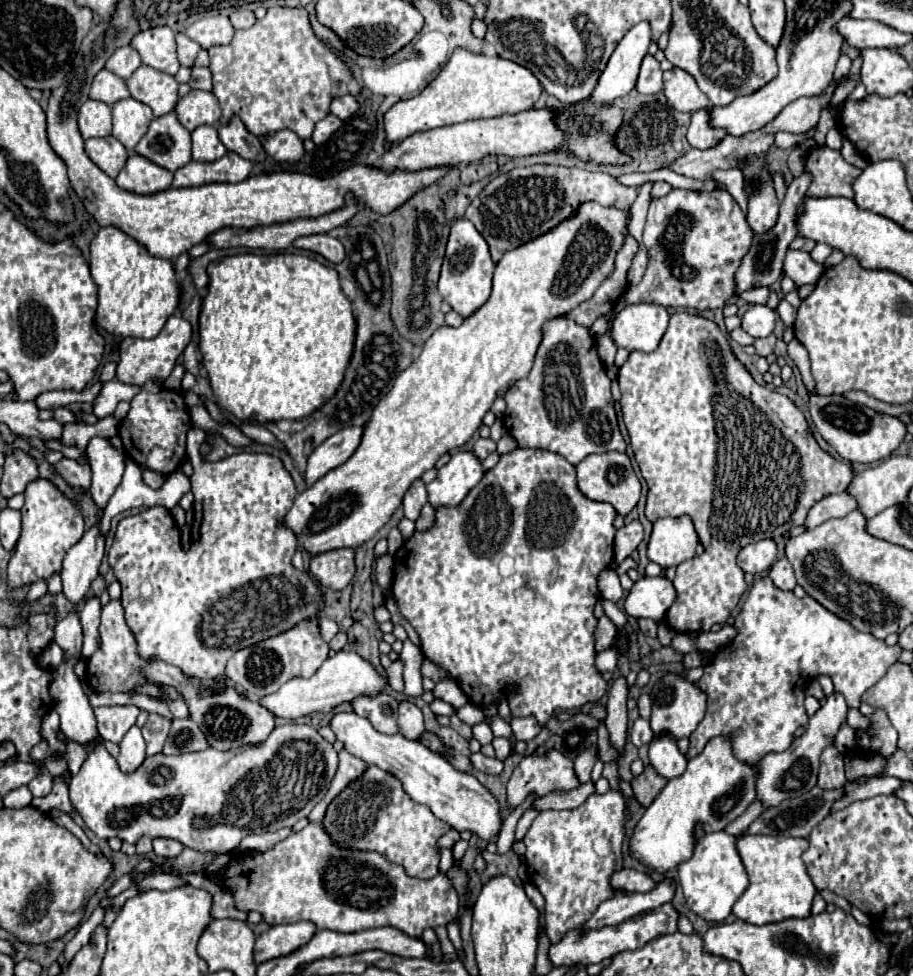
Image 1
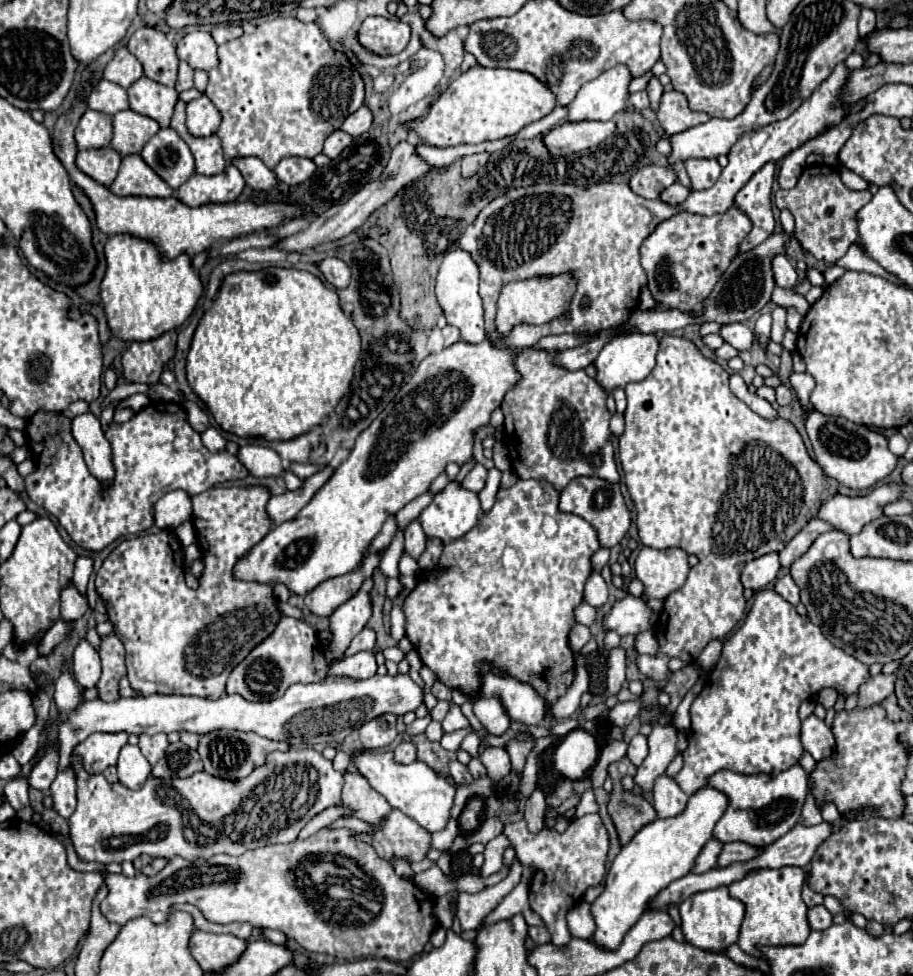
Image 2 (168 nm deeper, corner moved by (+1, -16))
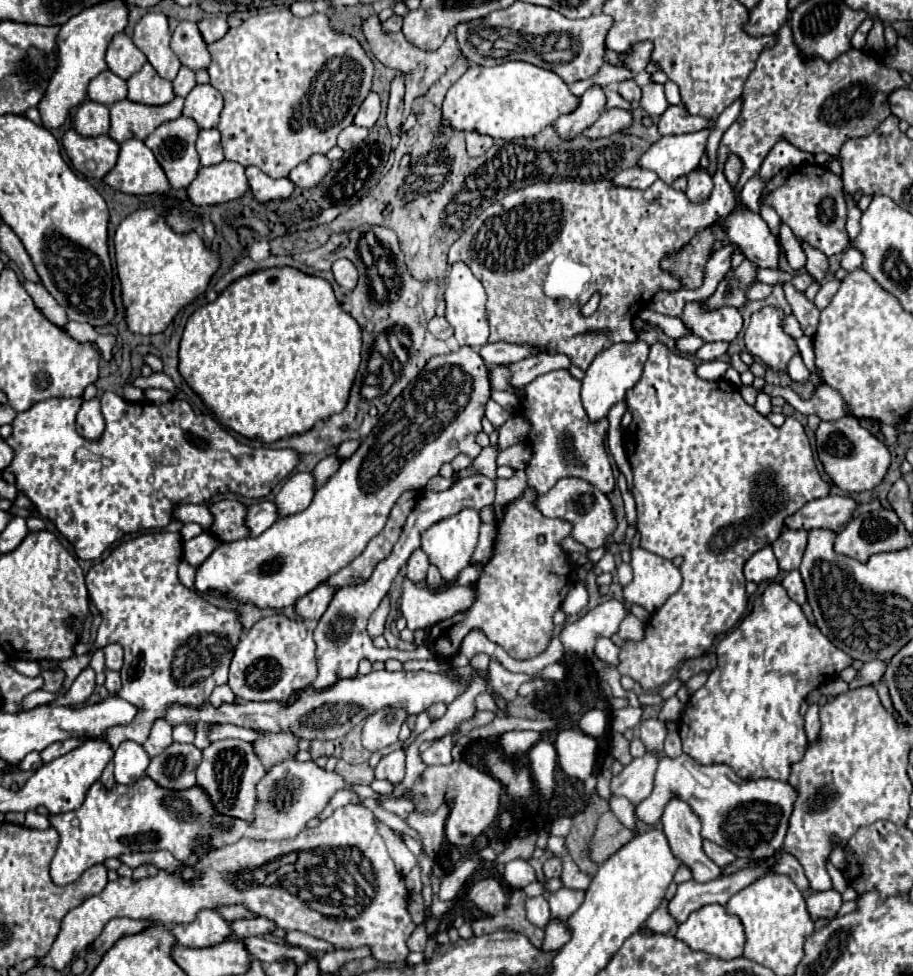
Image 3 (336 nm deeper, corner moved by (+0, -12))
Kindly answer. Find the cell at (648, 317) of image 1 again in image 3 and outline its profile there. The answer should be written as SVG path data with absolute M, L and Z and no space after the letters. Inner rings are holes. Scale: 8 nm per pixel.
M637 340L635 344L613 344L611 348L595 356L595 360L591 362L591 366L587 368L581 380L581 400L591 422L599 422L601 418L607 418L611 406L621 402L625 398L625 392L639 382L647 354L649 354L649 346Z

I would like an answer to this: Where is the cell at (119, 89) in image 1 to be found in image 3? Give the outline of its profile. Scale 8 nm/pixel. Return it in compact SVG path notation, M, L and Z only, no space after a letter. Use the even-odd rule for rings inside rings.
M105 70L89 82L89 98L93 102L111 106L127 98L127 82L117 74L113 74L111 70Z

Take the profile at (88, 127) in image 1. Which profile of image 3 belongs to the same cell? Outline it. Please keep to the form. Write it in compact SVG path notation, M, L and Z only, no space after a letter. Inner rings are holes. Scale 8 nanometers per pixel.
M85 100L75 114L75 130L81 136L93 138L109 132L109 108L93 100Z

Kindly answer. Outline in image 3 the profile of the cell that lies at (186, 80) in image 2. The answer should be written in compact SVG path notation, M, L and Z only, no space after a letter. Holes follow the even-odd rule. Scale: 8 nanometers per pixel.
M181 66L179 74L177 74L175 80L173 80L173 90L175 90L175 94L181 96L181 98L185 98L195 84L197 84L197 82L195 82L195 72L189 70L189 68L185 68L185 66Z

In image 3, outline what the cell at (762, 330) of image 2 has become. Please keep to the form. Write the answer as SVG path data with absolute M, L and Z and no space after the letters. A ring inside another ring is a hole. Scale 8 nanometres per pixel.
M765 306L751 314L745 330L747 350L775 372L787 372L789 360L799 352L795 340L783 330L785 312L775 306Z

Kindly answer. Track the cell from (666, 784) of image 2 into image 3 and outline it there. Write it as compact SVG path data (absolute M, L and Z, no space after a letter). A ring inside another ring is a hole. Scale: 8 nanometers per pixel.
M671 800L671 804L667 804L661 824L671 852L675 854L675 858L681 860L683 866L691 870L693 880L703 884L721 876L721 868L703 852L699 818L687 804L683 804L683 800Z

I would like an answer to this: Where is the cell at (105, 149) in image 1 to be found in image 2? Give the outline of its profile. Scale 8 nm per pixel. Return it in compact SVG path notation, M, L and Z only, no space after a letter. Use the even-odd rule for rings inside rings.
M112 148L80 150L76 156L76 166L102 186L110 186L114 182L120 162L122 162L122 156Z

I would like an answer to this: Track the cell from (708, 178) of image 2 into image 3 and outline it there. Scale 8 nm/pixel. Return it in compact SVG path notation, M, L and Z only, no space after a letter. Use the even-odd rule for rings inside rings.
M695 170L687 178L689 178L689 188L687 188L685 194L687 194L689 202L693 202L693 204L705 202L709 198L711 190L713 190L711 176L705 170Z

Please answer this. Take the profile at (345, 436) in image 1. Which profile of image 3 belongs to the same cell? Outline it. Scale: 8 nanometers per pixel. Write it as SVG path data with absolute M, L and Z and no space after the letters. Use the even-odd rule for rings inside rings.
M261 500L261 502L247 508L245 526L249 528L249 536L255 538L255 536L263 534L275 520L277 520L275 504L271 500Z

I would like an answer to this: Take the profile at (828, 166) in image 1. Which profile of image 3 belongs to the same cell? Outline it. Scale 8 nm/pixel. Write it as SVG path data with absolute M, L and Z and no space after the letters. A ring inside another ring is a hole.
M803 164L785 180L783 186L763 194L759 202L771 206L779 214L781 222L791 228L795 238L807 242L811 248L817 248L827 256L841 254L849 246L849 236L845 230L847 202L843 196L843 182L829 168L819 164Z

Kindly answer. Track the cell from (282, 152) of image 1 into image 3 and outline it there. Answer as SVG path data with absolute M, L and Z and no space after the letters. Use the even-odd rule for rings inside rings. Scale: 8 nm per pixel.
M325 154L311 156L307 164L299 164L299 168L291 170L289 180L299 188L315 188L327 176L329 168L331 168L331 160Z

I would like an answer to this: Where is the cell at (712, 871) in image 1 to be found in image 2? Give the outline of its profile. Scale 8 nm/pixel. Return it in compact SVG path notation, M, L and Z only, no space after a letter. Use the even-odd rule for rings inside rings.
M718 886L714 890L704 890L692 894L688 900L680 904L680 916L682 916L682 932L684 938L702 948L702 950L712 950L712 952L722 952L730 944L738 940L738 928L744 918L744 904L736 898L730 896L728 886Z

